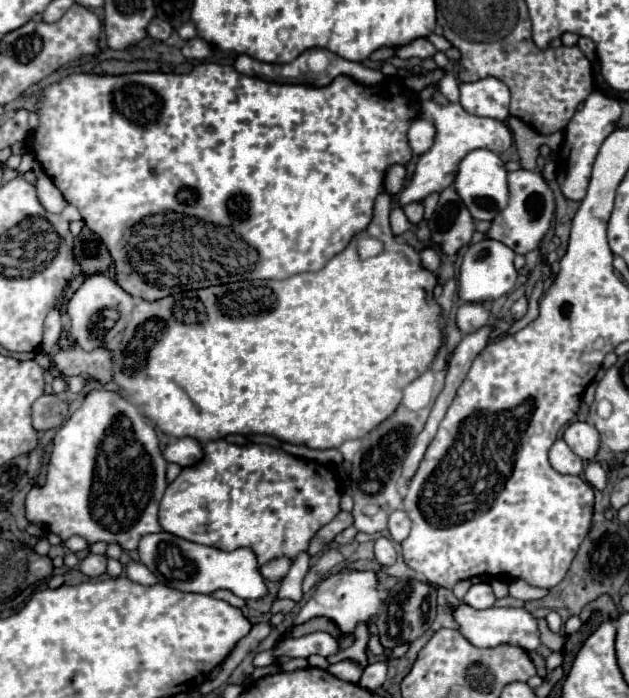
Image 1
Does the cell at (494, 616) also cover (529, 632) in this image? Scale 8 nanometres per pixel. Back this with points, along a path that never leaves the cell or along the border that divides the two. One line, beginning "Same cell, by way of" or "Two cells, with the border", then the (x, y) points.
Same cell, by way of (514, 621)

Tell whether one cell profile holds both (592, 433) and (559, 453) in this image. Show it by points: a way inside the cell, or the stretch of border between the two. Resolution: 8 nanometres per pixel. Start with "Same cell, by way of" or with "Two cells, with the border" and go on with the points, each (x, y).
Two cells, with the border (560, 436), (573, 450), (573, 453), (586, 463)

